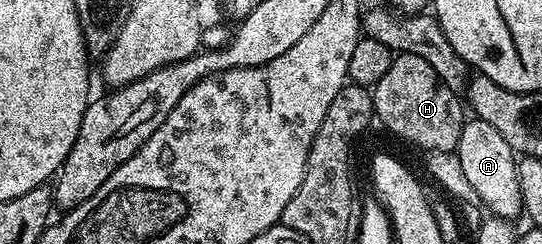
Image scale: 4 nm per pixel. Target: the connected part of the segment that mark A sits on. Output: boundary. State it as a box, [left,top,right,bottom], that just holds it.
[455,118,523,222]

